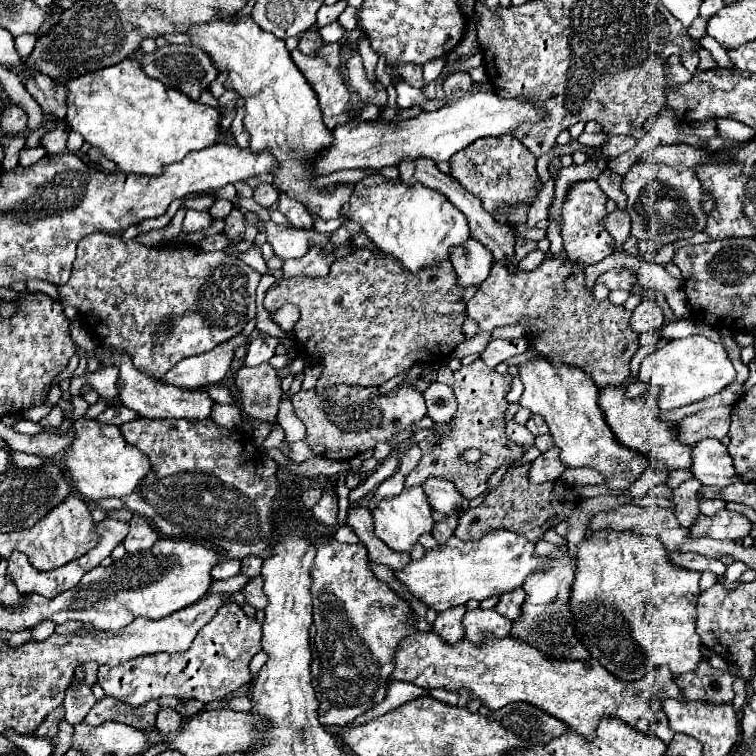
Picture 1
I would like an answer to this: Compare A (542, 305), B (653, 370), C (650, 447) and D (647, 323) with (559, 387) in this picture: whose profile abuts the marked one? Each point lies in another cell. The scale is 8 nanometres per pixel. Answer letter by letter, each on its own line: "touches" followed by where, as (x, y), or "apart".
A: touches (573, 366)
B: apart
C: touches (614, 433)
D: apart

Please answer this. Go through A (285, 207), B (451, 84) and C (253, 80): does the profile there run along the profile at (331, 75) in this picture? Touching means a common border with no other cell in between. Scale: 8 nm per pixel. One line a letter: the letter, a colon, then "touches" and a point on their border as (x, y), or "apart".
A: apart
B: apart
C: touches (311, 89)

